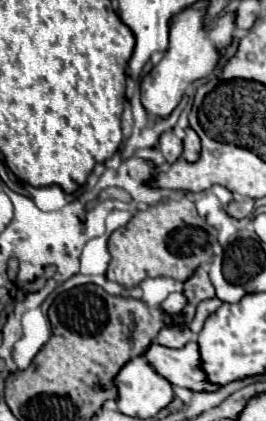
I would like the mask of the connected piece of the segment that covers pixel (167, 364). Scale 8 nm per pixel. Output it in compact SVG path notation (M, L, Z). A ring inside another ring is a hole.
M158 343L150 345L150 351L144 355L148 363L166 377L176 387L186 387L190 391L218 391L220 385L210 383L200 361L198 343L188 343L182 349L168 349Z

